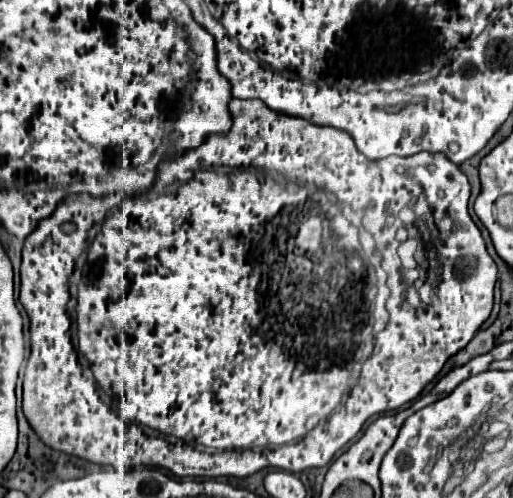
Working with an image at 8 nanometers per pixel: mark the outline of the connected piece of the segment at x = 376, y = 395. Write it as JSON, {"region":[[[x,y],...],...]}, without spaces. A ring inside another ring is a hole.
{"region":[[[235,98],[235,100],[231,100],[231,104],[229,104],[229,110],[231,110],[231,114],[233,114],[233,128],[231,128],[231,130],[229,130],[229,132],[227,132],[227,134],[213,134],[213,136],[209,136],[209,138],[207,138],[207,140],[205,140],[205,144],[201,144],[201,146],[199,146],[199,148],[195,148],[195,150],[189,150],[189,152],[187,152],[187,154],[185,154],[185,156],[181,156],[181,158],[177,158],[177,160],[175,160],[175,162],[163,162],[163,164],[161,164],[161,166],[159,166],[159,174],[157,174],[157,182],[155,182],[155,184],[153,184],[153,188],[151,188],[151,190],[147,190],[147,192],[145,192],[145,194],[141,194],[141,196],[137,196],[137,198],[125,198],[125,196],[121,196],[121,200],[125,200],[125,204],[127,204],[127,206],[125,206],[125,208],[127,208],[127,212],[125,212],[125,210],[123,210],[123,202],[117,202],[117,206],[113,206],[113,196],[104,196],[104,197],[102,197],[102,198],[91,198],[91,196],[87,196],[87,194],[79,194],[79,196],[75,196],[75,198],[73,198],[73,196],[71,196],[71,198],[67,198],[67,200],[65,200],[65,202],[61,202],[61,204],[59,204],[59,206],[57,206],[57,210],[55,210],[55,214],[53,214],[53,216],[49,216],[49,218],[47,218],[47,220],[41,220],[41,226],[37,226],[37,230],[35,230],[35,232],[33,232],[33,234],[29,234],[29,236],[27,236],[27,240],[25,240],[25,246],[23,246],[23,262],[21,262],[21,265],[20,265],[20,279],[21,279],[21,284],[20,284],[20,290],[21,290],[21,291],[20,291],[20,292],[19,292],[19,300],[20,300],[20,302],[21,302],[21,304],[23,304],[23,308],[25,308],[25,312],[27,312],[27,316],[29,316],[29,340],[31,340],[31,354],[29,354],[29,360],[27,360],[27,368],[25,368],[25,378],[23,378],[23,412],[25,412],[25,416],[27,416],[27,420],[29,420],[29,424],[31,424],[31,428],[33,428],[33,430],[35,430],[35,432],[37,432],[37,434],[39,434],[39,438],[43,438],[43,442],[45,442],[45,444],[47,444],[47,446],[51,446],[51,448],[55,448],[55,450],[61,450],[61,452],[67,452],[67,454],[73,454],[73,456],[79,456],[79,458],[85,458],[85,460],[89,460],[89,462],[95,462],[95,464],[109,464],[109,466],[115,466],[115,468],[131,468],[131,466],[137,466],[137,464],[143,464],[143,466],[161,466],[161,468],[167,468],[167,470],[171,470],[171,472],[173,472],[173,474],[175,474],[175,476],[179,476],[179,478],[185,478],[185,476],[201,476],[201,478],[219,478],[219,476],[237,476],[237,478],[245,478],[245,476],[251,476],[251,474],[255,474],[255,472],[257,472],[257,470],[261,470],[261,468],[281,468],[281,470],[287,470],[287,472],[301,472],[301,470],[307,470],[307,468],[319,468],[319,466],[327,466],[327,464],[329,464],[329,462],[331,462],[331,458],[333,458],[333,456],[335,456],[335,452],[337,452],[337,450],[341,450],[341,448],[343,448],[343,446],[345,446],[345,444],[347,444],[347,442],[349,442],[349,440],[353,440],[353,438],[355,438],[355,436],[357,436],[357,434],[359,434],[359,430],[361,430],[361,426],[363,426],[363,424],[365,424],[365,422],[367,422],[367,418],[371,418],[371,416],[373,416],[373,414],[381,414],[381,412],[387,412],[387,410],[389,410],[389,412],[391,412],[391,410],[397,410],[397,408],[401,408],[401,406],[405,406],[405,404],[407,404],[407,402],[411,402],[411,400],[415,400],[415,398],[417,398],[417,396],[419,396],[419,394],[421,394],[421,392],[423,392],[423,388],[425,388],[425,386],[427,386],[427,384],[429,384],[429,382],[433,382],[433,380],[435,380],[435,376],[437,376],[437,374],[439,374],[439,372],[441,372],[441,368],[443,368],[443,364],[445,364],[445,362],[447,362],[447,360],[449,360],[449,358],[451,358],[451,356],[453,356],[453,354],[457,354],[457,352],[459,352],[459,350],[461,350],[461,348],[465,348],[465,346],[467,346],[467,342],[469,342],[469,340],[471,340],[471,338],[473,338],[473,336],[475,336],[475,332],[477,332],[477,330],[479,330],[479,326],[481,326],[481,324],[483,324],[483,322],[485,322],[485,320],[487,320],[487,318],[489,318],[489,314],[491,314],[491,306],[493,306],[493,286],[495,286],[495,280],[497,280],[497,266],[495,266],[495,262],[493,262],[493,258],[491,258],[491,256],[489,256],[489,252],[487,252],[487,248],[485,248],[485,240],[483,240],[483,236],[481,236],[481,230],[479,230],[479,228],[477,228],[477,226],[475,226],[475,222],[473,222],[473,220],[471,220],[471,216],[469,216],[469,198],[471,198],[471,186],[469,186],[469,180],[467,180],[467,176],[466,176],[466,175],[465,175],[465,174],[463,174],[463,172],[461,172],[461,170],[459,170],[459,166],[457,166],[457,164],[453,164],[453,162],[449,162],[449,160],[447,160],[447,158],[445,158],[445,156],[441,156],[441,154],[437,154],[437,156],[433,156],[433,154],[415,154],[415,156],[407,156],[407,158],[401,158],[401,156],[389,156],[389,158],[383,158],[383,160],[367,160],[367,158],[365,158],[365,156],[363,156],[363,154],[361,154],[361,152],[359,152],[359,150],[357,150],[357,148],[355,148],[355,142],[353,142],[353,138],[351,138],[351,136],[349,136],[349,134],[347,134],[347,132],[341,132],[341,130],[337,130],[337,128],[329,128],[329,126],[315,126],[315,124],[309,124],[309,122],[307,122],[307,120],[303,120],[303,118],[297,118],[297,116],[289,116],[289,114],[283,114],[283,112],[275,112],[275,110],[271,110],[271,108],[267,108],[267,106],[265,106],[265,104],[263,104],[263,102],[261,102],[261,100],[237,100],[237,98]],[[419,196],[427,196],[427,200],[425,200],[425,208],[427,208],[427,210],[419,210],[419,212],[417,212],[417,210],[415,210],[415,208],[413,208],[413,206],[415,206],[415,204],[419,204],[419,202],[421,202],[421,200],[419,200]],[[403,208],[413,208],[413,212],[415,212],[415,218],[417,218],[417,226],[421,226],[421,222],[425,222],[425,220],[427,220],[427,222],[425,222],[425,224],[427,224],[427,228],[429,228],[429,232],[431,232],[431,244],[433,244],[433,246],[435,246],[435,250],[436,250],[436,253],[437,253],[437,260],[438,260],[438,262],[439,262],[439,263],[440,263],[440,266],[439,266],[439,280],[437,280],[437,286],[435,286],[435,296],[433,296],[433,302],[431,302],[431,304],[425,304],[425,302],[419,302],[419,306],[413,306],[413,304],[411,304],[411,302],[409,302],[409,300],[407,300],[407,282],[405,282],[405,274],[403,274],[403,266],[401,266],[401,262],[399,262],[399,256],[397,256],[397,242],[395,242],[395,232],[397,232],[397,226],[399,226],[399,224],[397,224],[397,222],[395,222],[395,226],[393,226],[393,228],[389,228],[389,226],[387,226],[387,218],[389,218],[389,216],[393,216],[393,218],[397,218],[397,216],[399,216],[399,212],[401,212],[401,210],[403,210]],[[108,212],[109,212],[109,218],[107,218],[107,220],[105,220],[105,224],[103,224],[103,230],[101,230],[101,232],[99,232],[99,234],[97,234],[97,236],[95,236],[95,238],[93,238],[93,240],[91,240],[91,244],[89,244],[89,250],[87,250],[87,264],[85,264],[85,266],[83,266],[83,282],[81,282],[81,284],[79,284],[79,298],[77,298],[77,338],[79,338],[79,350],[81,350],[81,352],[83,352],[83,356],[85,356],[85,358],[87,358],[87,362],[89,362],[89,368],[85,368],[85,366],[83,366],[83,364],[81,364],[81,362],[79,362],[79,354],[77,354],[77,350],[75,350],[75,346],[73,346],[73,342],[71,342],[71,314],[69,314],[69,312],[67,312],[67,302],[69,302],[69,278],[71,278],[71,274],[73,274],[73,270],[75,270],[75,262],[77,262],[77,258],[79,258],[79,256],[81,256],[81,254],[83,254],[83,250],[85,250],[85,242],[86,242],[86,241],[87,241],[87,240],[88,240],[88,239],[87,239],[87,232],[88,232],[88,230],[89,230],[89,229],[90,229],[90,228],[92,228],[92,227],[93,227],[93,226],[95,226],[95,224],[101,224],[101,222],[102,222],[102,221],[103,221],[103,220],[104,220],[104,218],[105,218],[105,216],[106,216],[106,213],[108,213]],[[123,214],[129,214],[129,216],[131,216],[131,214],[141,214],[141,218],[137,218],[137,226],[141,226],[141,238],[145,238],[145,266],[131,266],[131,264],[135,264],[135,262],[133,262],[133,260],[131,260],[131,258],[135,258],[135,256],[137,256],[137,254],[133,254],[133,250],[131,250],[131,248],[133,248],[133,238],[135,238],[135,236],[133,236],[133,234],[131,234],[131,232],[123,232],[123,228],[121,228],[121,218],[123,218]],[[383,258],[385,258],[385,270],[387,270],[387,274],[389,274],[389,280],[387,280],[387,284],[389,284],[389,288],[391,288],[391,296],[389,296],[389,302],[387,302],[387,310],[389,310],[389,322],[387,322],[387,326],[385,326],[385,328],[383,328],[383,330],[381,330],[381,332],[379,332],[379,334],[375,334],[375,346],[373,346],[373,334],[371,334],[371,326],[369,326],[369,317],[371,317],[371,315],[372,315],[372,314],[368,314],[368,315],[369,315],[369,316],[367,316],[367,308],[368,308],[368,313],[372,313],[372,311],[373,311],[373,309],[380,309],[380,305],[378,305],[378,303],[379,303],[379,295],[377,295],[377,296],[376,296],[376,299],[375,299],[375,301],[374,301],[374,302],[373,302],[373,298],[375,298],[375,292],[377,292],[377,289],[378,289],[378,291],[381,291],[381,289],[383,289],[383,288],[382,288],[382,286],[381,286],[381,284],[380,284],[380,282],[376,282],[376,286],[377,286],[377,288],[375,288],[375,274],[376,274],[376,273],[377,273],[377,272],[380,272],[380,269],[383,269],[383,267],[382,267],[382,261],[383,261]],[[361,364],[363,364],[363,374],[365,374],[365,376],[363,376],[363,374],[361,374],[361,378],[359,378],[359,384],[355,384],[355,386],[353,386],[353,390],[351,390],[351,396],[349,396],[349,398],[345,398],[345,402],[343,402],[343,404],[341,404],[341,406],[339,406],[339,402],[341,402],[341,398],[343,398],[343,388],[345,388],[345,380],[347,380],[347,376],[349,376],[349,374],[351,374],[351,370],[353,370],[353,368],[355,368],[355,366],[357,366],[357,368],[359,368],[359,366],[361,366]]]}

